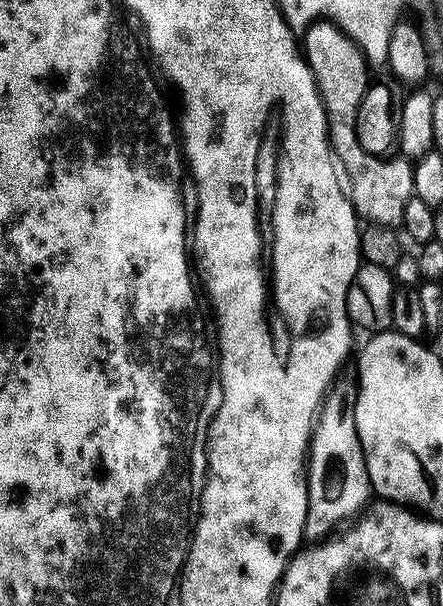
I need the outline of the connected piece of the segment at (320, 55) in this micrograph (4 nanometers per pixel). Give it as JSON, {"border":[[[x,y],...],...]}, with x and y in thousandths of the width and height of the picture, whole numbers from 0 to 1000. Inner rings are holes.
{"border":[[[716,33],[684,51],[682,61],[682,87],[722,149],[722,163],[740,191],[745,239],[765,279],[781,289],[781,307],[790,315],[795,342],[824,368],[901,375],[912,363],[916,330],[935,323],[932,269],[910,257],[885,261],[887,257],[826,251],[804,229],[804,182],[817,172],[817,158],[835,140],[831,97],[813,84],[808,73],[783,63],[752,36]]]}

